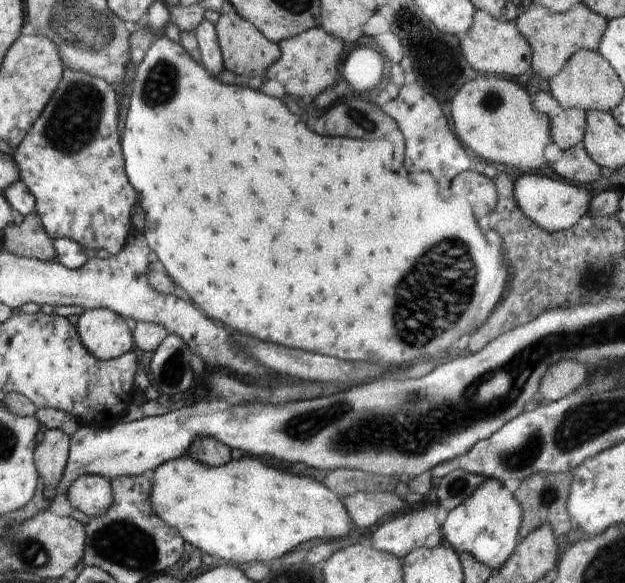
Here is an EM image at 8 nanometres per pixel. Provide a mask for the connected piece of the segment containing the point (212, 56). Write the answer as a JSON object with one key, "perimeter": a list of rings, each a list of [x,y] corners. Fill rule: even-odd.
{"perimeter":[[[203,20],[196,29],[195,37],[205,71],[208,71],[210,75],[219,75],[225,69],[225,66],[217,41],[215,25]]]}

